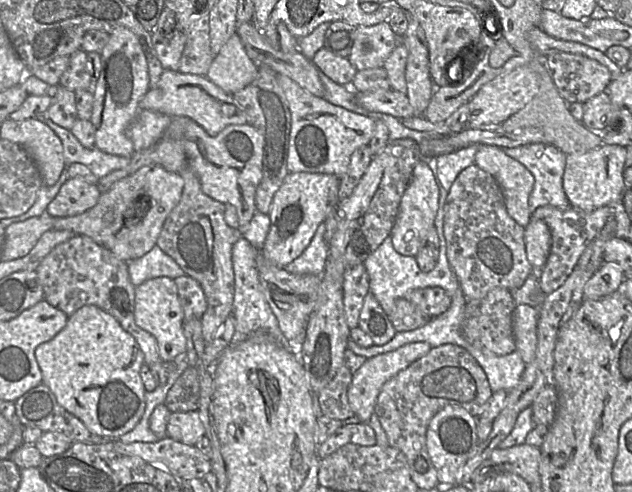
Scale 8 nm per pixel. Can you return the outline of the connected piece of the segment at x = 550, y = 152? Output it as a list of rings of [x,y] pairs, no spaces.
[[[546,143],[526,144],[513,148],[502,148],[513,159],[524,165],[534,176],[533,190],[529,196],[529,209],[534,212],[537,208],[550,205],[560,209],[570,207],[563,189],[562,179],[567,155],[556,146]]]

